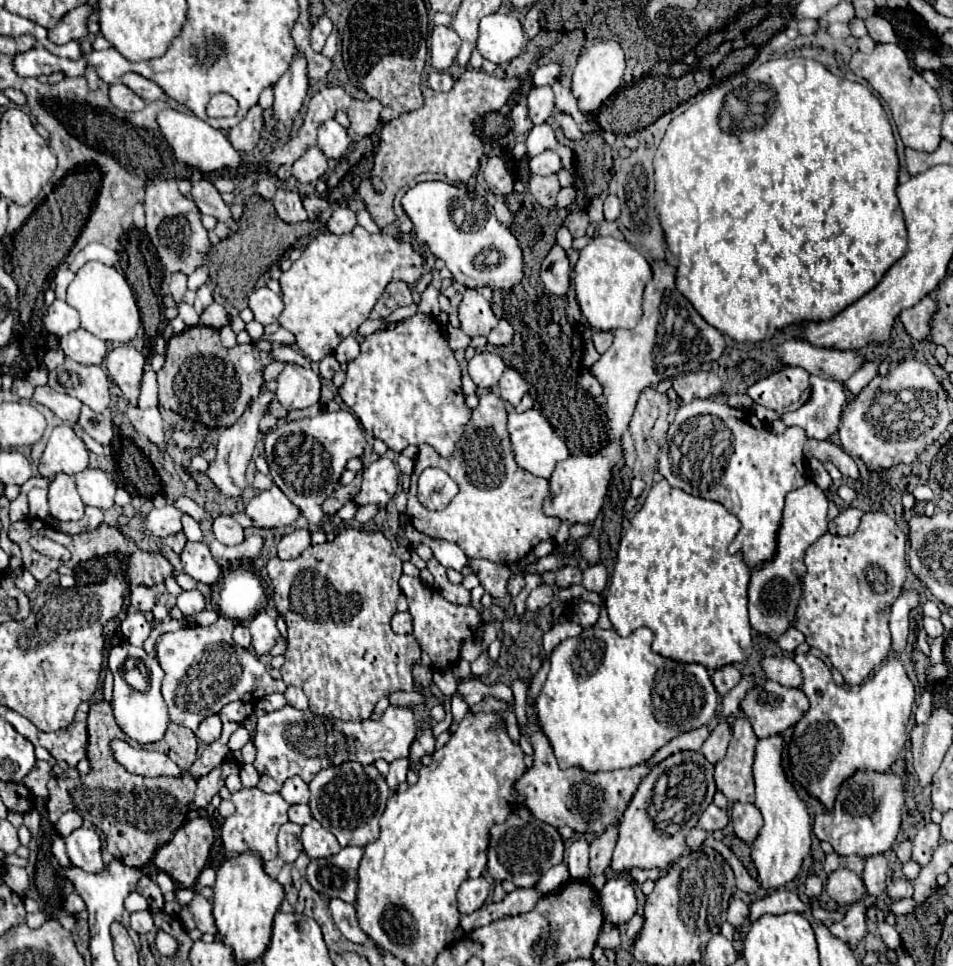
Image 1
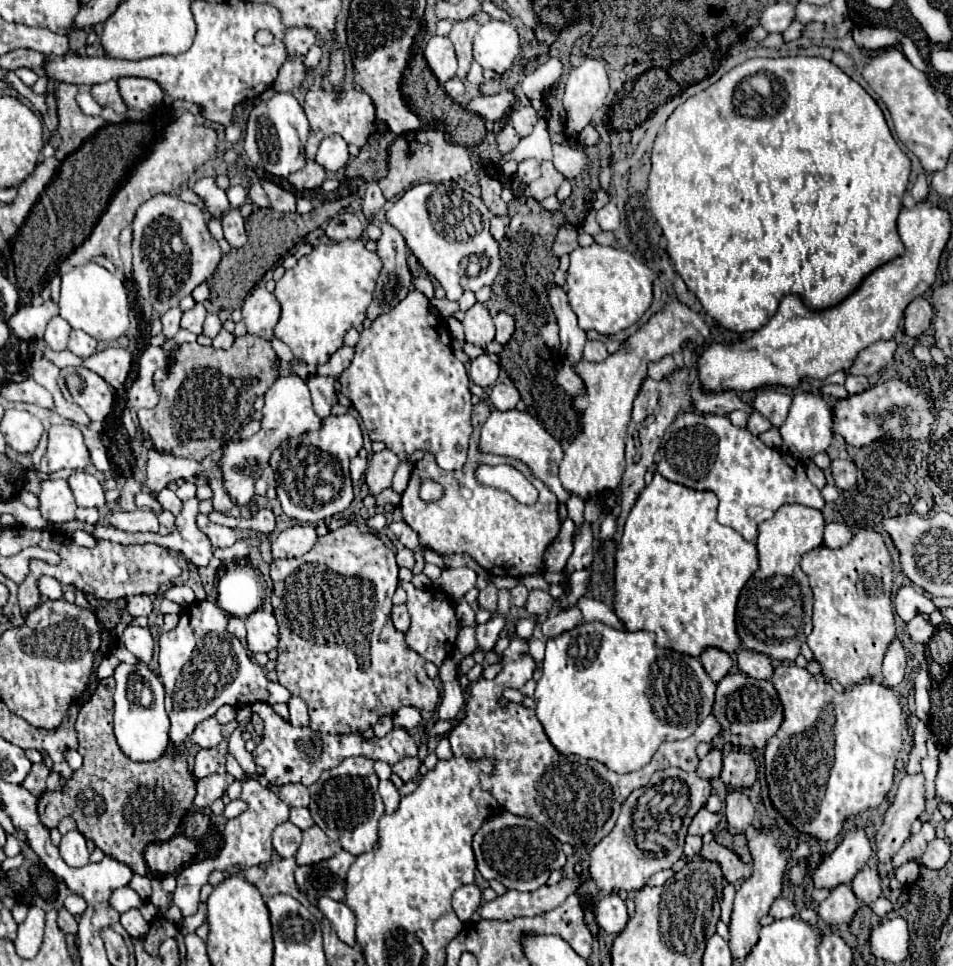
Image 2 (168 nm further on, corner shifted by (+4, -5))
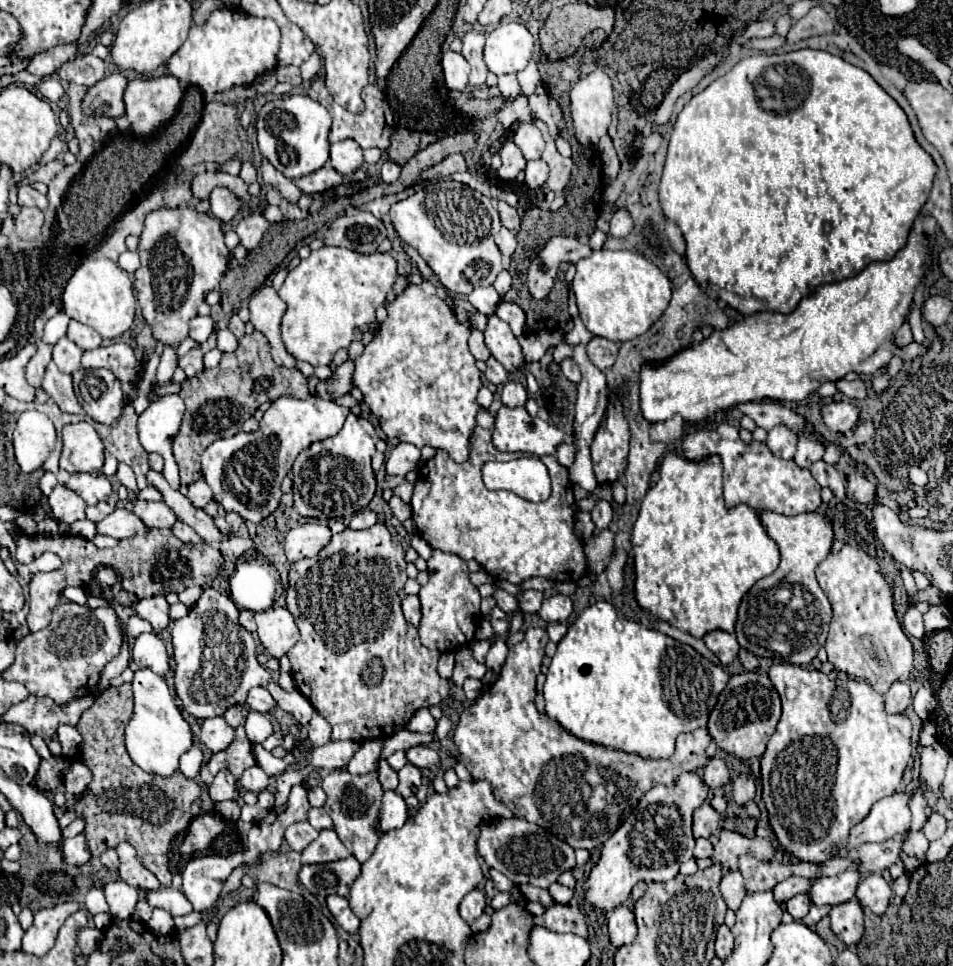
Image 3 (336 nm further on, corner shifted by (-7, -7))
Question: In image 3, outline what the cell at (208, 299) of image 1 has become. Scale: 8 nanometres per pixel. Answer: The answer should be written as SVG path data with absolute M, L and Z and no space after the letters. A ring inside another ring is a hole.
M194 316L194 320L190 320L190 338L194 338L196 342L206 342L212 328L214 320L210 316Z

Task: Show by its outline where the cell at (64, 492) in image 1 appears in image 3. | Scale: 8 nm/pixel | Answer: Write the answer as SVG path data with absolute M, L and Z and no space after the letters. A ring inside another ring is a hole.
M58 484L52 494L48 496L48 504L50 504L50 510L52 510L52 516L58 520L58 522L64 522L64 524L74 524L78 520L84 520L86 514L84 514L84 508L86 508L86 502L70 488Z

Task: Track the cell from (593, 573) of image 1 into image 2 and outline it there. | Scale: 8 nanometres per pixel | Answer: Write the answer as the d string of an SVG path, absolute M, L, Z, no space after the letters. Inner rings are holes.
M573 606L569 610L560 611L556 616L547 617L541 624L541 630L543 630L545 638L555 638L555 636L575 628L579 622L581 622L581 612L577 606Z

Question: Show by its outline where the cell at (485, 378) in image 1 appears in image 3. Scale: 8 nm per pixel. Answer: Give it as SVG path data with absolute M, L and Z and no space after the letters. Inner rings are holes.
M488 358L488 362L486 362L486 372L484 372L484 376L488 378L488 382L492 382L492 384L496 384L496 386L500 386L500 384L504 384L504 382L508 382L508 372L506 372L506 368L496 360L496 358Z

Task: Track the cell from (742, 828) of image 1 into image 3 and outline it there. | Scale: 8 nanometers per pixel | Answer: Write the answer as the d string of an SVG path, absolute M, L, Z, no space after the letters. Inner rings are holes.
M740 774L734 784L732 784L732 798L738 806L744 806L748 802L754 800L754 794L756 794L756 786L754 786L754 780L748 776L748 774Z

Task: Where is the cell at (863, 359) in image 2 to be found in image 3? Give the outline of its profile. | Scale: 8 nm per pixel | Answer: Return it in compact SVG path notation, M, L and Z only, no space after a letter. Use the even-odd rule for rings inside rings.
M904 322L902 324L902 328L898 330L898 334L896 334L896 346L898 348L904 348L904 346L908 346L910 342L912 342L912 332L910 332L910 326L908 326L908 322Z

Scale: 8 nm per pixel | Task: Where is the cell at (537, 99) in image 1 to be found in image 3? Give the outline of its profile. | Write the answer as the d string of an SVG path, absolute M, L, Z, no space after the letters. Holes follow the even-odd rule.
M522 122L516 130L514 142L518 144L518 148L522 150L526 160L536 160L540 158L542 150L544 150L544 138L542 132L534 126L534 122Z

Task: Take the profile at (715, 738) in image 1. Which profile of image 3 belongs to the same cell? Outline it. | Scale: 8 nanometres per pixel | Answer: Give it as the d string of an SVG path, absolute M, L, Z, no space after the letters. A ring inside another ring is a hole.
M710 758L708 766L704 768L704 782L710 786L710 788L720 788L724 784L728 784L730 780L730 770L726 766L726 762L722 758Z

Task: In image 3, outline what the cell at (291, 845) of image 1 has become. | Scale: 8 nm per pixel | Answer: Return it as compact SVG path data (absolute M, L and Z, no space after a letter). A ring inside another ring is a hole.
M296 822L286 830L286 842L294 852L302 852L316 836L318 830L314 830L308 822Z

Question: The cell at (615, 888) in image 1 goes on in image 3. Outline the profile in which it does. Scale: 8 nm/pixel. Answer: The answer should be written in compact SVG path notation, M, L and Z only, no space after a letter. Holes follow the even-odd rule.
M622 904L608 912L608 934L614 946L630 944L636 938L636 922L630 906Z

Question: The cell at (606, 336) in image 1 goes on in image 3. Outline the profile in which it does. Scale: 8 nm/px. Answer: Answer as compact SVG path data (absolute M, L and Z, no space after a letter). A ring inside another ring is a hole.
M594 336L594 338L588 342L586 350L588 350L590 362L592 362L596 368L600 368L602 372L608 372L608 370L614 366L616 356L618 356L618 346L616 346L614 342L610 342L610 340L606 340L606 338L598 338L598 336Z

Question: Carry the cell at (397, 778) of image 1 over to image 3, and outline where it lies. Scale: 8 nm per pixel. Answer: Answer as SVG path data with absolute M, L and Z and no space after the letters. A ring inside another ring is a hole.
M386 790L382 798L382 812L380 812L380 822L378 830L388 832L394 828L402 828L404 822L408 820L408 806L402 796L398 796L396 790Z

